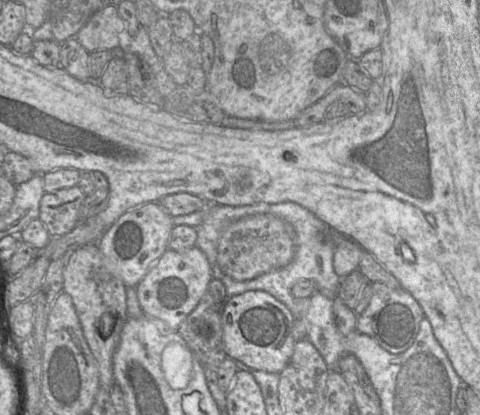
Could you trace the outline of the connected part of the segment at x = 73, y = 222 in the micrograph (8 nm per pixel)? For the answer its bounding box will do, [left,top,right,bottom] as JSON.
[39,186,86,237]

